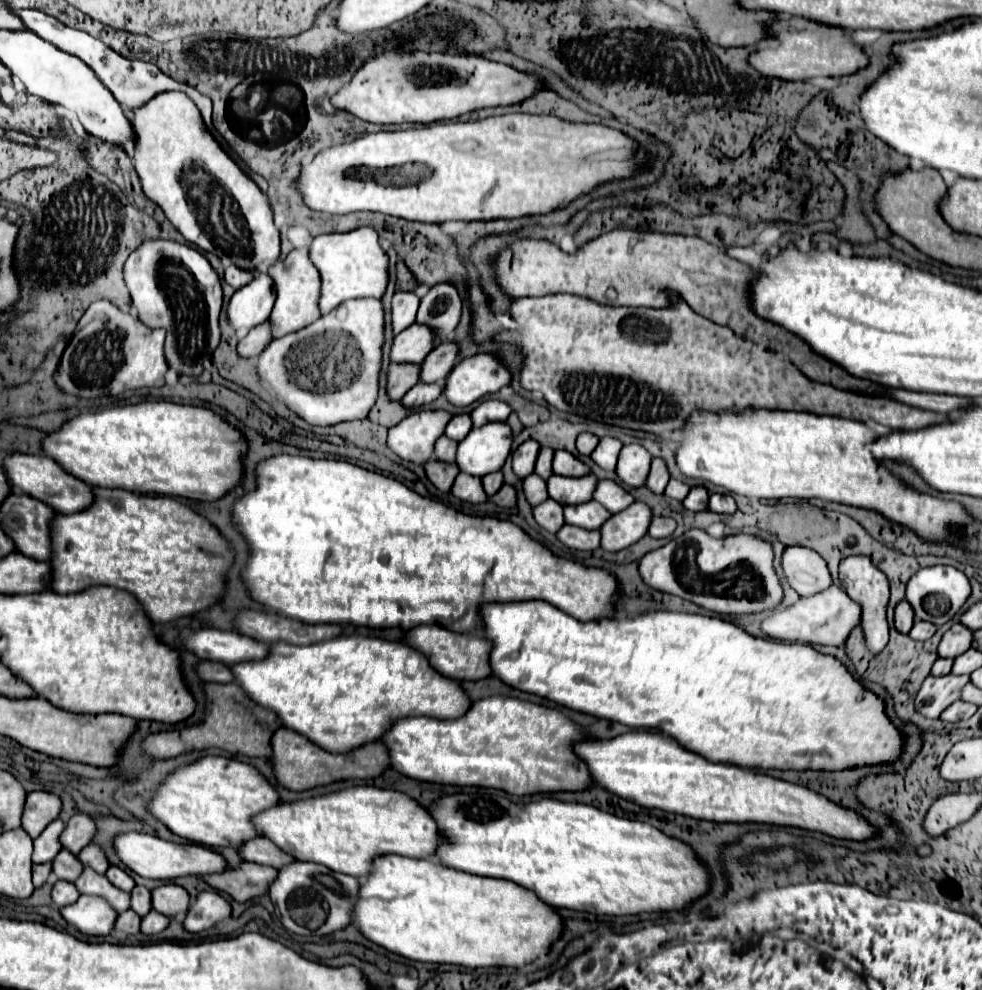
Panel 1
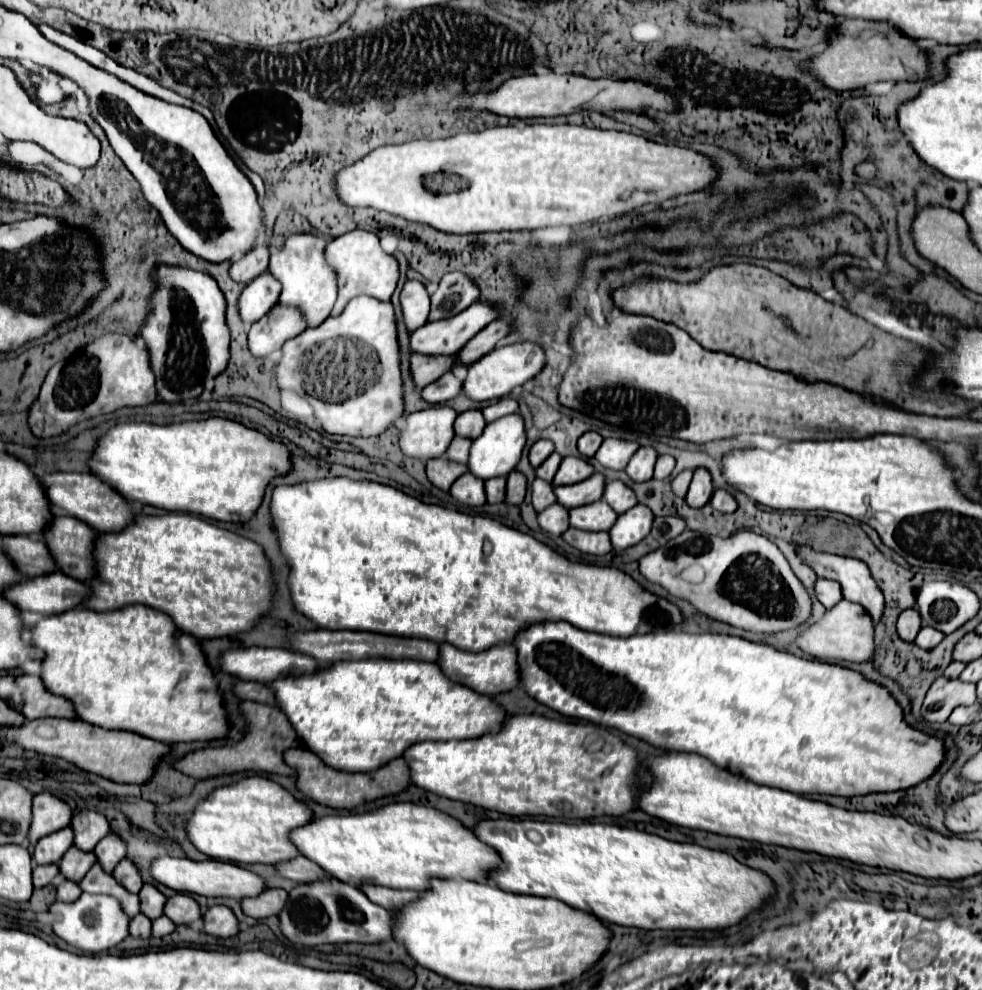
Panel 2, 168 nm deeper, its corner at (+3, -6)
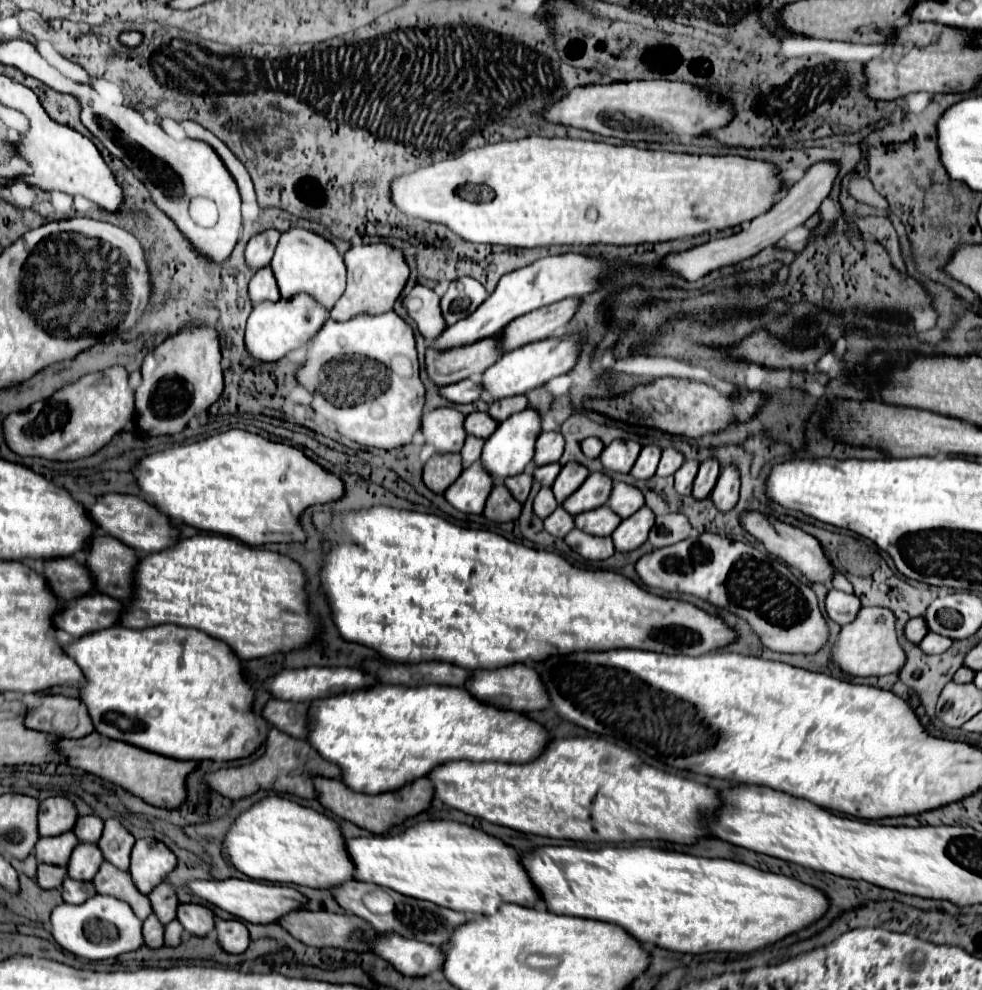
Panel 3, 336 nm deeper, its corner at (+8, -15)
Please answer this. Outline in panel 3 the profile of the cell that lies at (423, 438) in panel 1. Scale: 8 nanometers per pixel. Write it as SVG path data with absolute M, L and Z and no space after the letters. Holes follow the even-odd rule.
M433 409L423 415L421 433L425 435L427 443L435 445L437 451L459 453L467 437L467 433L463 431L463 419L465 415L457 409Z

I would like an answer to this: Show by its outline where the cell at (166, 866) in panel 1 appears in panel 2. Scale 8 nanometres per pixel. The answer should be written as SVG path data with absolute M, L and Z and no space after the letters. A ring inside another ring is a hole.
M162 856L152 860L152 878L172 890L178 892L194 892L200 896L224 896L224 898L244 898L244 896L256 896L260 894L266 886L264 880L250 870L232 864L232 862L222 862L222 860L204 860L196 862L190 858L172 858L172 856Z

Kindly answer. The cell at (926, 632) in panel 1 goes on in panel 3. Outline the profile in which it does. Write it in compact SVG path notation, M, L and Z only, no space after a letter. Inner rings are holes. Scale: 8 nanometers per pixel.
M929 631L929 635L919 643L919 647L923 649L923 651L927 651L929 655L933 655L933 653L943 653L943 651L947 651L949 647L951 647L951 639L949 637L943 637L943 635L937 635L937 633L931 633Z

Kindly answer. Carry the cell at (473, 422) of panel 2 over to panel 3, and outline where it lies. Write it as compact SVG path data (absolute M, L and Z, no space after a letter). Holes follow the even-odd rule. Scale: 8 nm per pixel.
M471 413L465 419L465 431L481 439L487 439L489 435L493 435L497 425L499 423L495 423L495 419L491 419L487 413Z

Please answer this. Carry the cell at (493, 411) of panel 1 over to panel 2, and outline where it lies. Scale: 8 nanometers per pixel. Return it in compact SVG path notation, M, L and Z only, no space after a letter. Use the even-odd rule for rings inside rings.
M506 396L506 398L500 398L498 402L482 408L482 414L484 414L486 422L494 422L494 420L498 420L502 416L508 416L508 414L516 412L516 410L518 410L518 402Z

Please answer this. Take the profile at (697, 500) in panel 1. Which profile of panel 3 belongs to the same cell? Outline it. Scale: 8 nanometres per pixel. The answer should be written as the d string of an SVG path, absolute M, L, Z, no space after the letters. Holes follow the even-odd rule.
M715 457L701 463L699 473L695 477L695 485L693 485L693 497L695 499L705 499L713 491L717 477L719 477L719 471L721 471L721 465Z

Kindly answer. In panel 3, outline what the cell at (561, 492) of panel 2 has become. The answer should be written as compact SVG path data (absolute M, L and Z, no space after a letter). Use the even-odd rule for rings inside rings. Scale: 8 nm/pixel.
M591 473L585 483L571 495L565 499L563 507L571 513L571 515L579 515L587 509L595 509L607 503L609 495L613 489L613 481L609 475L605 473Z

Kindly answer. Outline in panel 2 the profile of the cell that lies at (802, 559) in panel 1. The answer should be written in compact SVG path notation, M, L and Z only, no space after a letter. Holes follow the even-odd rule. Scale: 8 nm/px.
M818 578L816 584L814 584L814 592L816 592L816 598L826 606L834 606L836 602L842 600L842 592L840 592L840 584L834 582L834 580L826 580L826 578Z

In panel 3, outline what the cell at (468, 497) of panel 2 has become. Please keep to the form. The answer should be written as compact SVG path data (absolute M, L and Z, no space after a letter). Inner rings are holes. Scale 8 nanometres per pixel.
M475 461L469 469L465 469L459 475L459 479L443 495L457 511L479 515L485 507L487 495L491 493L493 485L495 479L491 479L491 475L483 471L483 463Z

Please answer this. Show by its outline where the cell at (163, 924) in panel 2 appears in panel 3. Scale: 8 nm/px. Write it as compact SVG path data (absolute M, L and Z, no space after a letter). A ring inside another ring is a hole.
M171 921L167 927L165 927L165 945L179 945L181 943L181 937L183 937L185 929L179 921Z

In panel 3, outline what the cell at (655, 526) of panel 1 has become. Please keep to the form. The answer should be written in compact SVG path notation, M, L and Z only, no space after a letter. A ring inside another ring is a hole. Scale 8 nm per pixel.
M667 513L659 515L653 529L649 531L649 543L659 549L673 545L681 539L687 539L691 533L691 523L683 513Z

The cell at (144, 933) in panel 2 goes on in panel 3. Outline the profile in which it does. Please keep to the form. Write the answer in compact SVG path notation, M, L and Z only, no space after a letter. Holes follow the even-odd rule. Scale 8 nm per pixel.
M149 915L145 919L143 937L147 947L163 947L163 923L159 923L157 915Z

